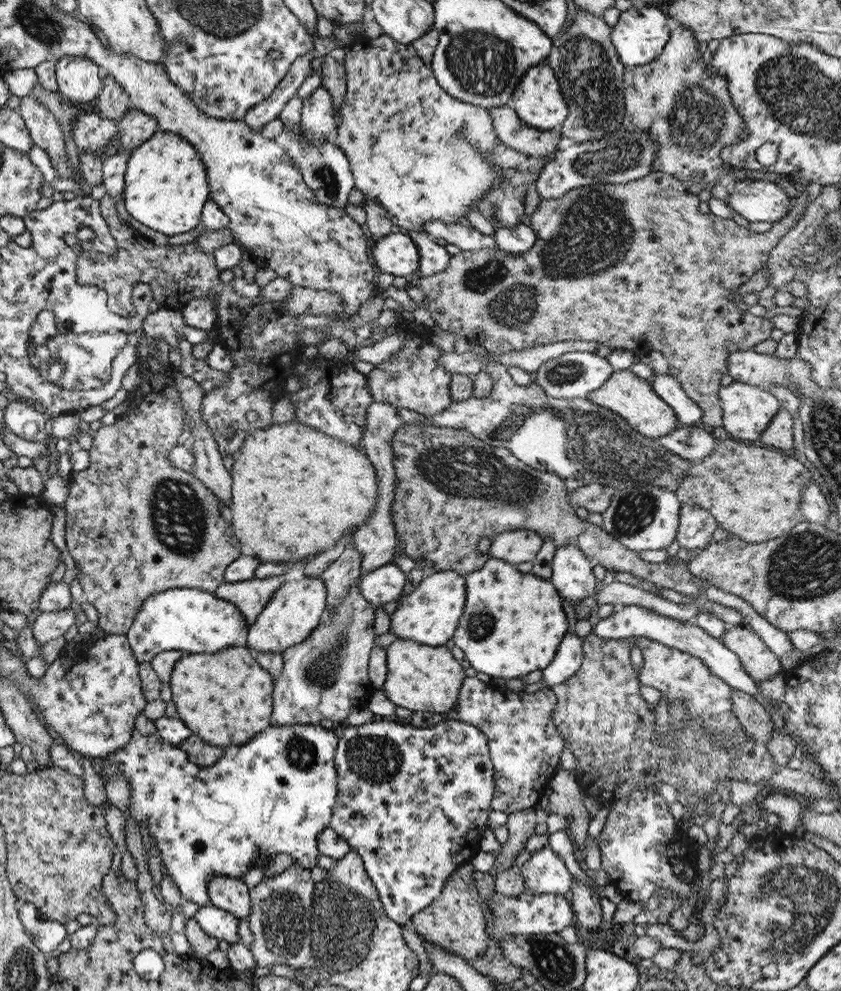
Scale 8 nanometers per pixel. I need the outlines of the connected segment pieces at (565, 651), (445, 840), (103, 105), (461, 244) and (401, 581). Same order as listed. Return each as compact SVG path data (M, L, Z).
M565 632L565 636L561 638L561 642L557 647L555 656L541 671L541 680L545 687L553 687L562 684L580 667L582 663L583 646L581 646L581 638L571 632Z
M382 719L361 726L348 725L337 740L333 754L333 765L336 772L336 795L328 828L345 840L351 852L360 856L363 870L376 888L377 896L383 905L387 918L400 925L408 924L415 912L419 912L421 908L425 908L427 904L431 904L439 896L447 877L459 865L469 862L480 850L478 842L480 835L487 829L487 817L492 811L491 799L494 793L488 740L481 731L471 724L457 720L445 720L431 728L414 728L411 725L387 722Z
M102 74L103 87L93 103L94 111L106 119L117 121L130 108L127 94L109 74Z
M431 220L422 229L435 239L443 239L447 245L455 245L460 251L493 249L496 246L493 237L480 234L464 221L445 225Z
M390 562L358 576L357 587L363 599L378 607L387 602L399 602L405 582L405 574Z

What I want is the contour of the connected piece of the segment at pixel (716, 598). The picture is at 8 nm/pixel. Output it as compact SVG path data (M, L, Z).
M707 583L707 588L703 594L707 600L716 603L722 603L729 608L735 608L741 614L745 620L744 624L753 629L753 632L763 640L765 646L769 648L777 658L783 658L783 656L793 656L793 644L789 641L787 633L785 631L775 628L775 626L769 624L762 616L759 616L749 603L745 600L733 596L728 592L722 592L718 588L715 588L713 584Z

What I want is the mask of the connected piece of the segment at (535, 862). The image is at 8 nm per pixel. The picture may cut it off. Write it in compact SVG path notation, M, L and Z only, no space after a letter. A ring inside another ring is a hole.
M547 844L531 853L518 870L522 876L524 893L568 897L572 876L561 857Z

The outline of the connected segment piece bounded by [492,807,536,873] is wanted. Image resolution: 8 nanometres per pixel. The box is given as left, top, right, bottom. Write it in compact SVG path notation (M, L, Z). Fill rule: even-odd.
M531 807L507 815L505 826L508 835L506 841L500 845L499 853L492 864L497 868L497 873L509 868L516 869L513 861L519 852L525 850L527 838L534 834L536 826L534 812L534 807Z

